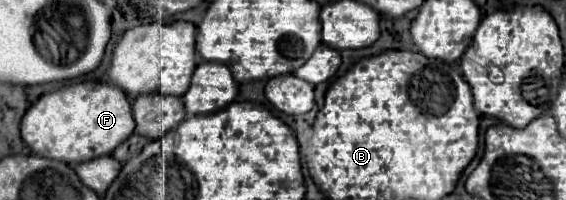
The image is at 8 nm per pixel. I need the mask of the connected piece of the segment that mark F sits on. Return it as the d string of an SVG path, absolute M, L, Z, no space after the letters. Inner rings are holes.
M83 81L47 93L27 109L21 121L21 137L31 151L39 157L63 163L83 163L99 155L111 155L113 149L133 133L133 129L135 121L127 95L119 91L119 87L101 81Z

